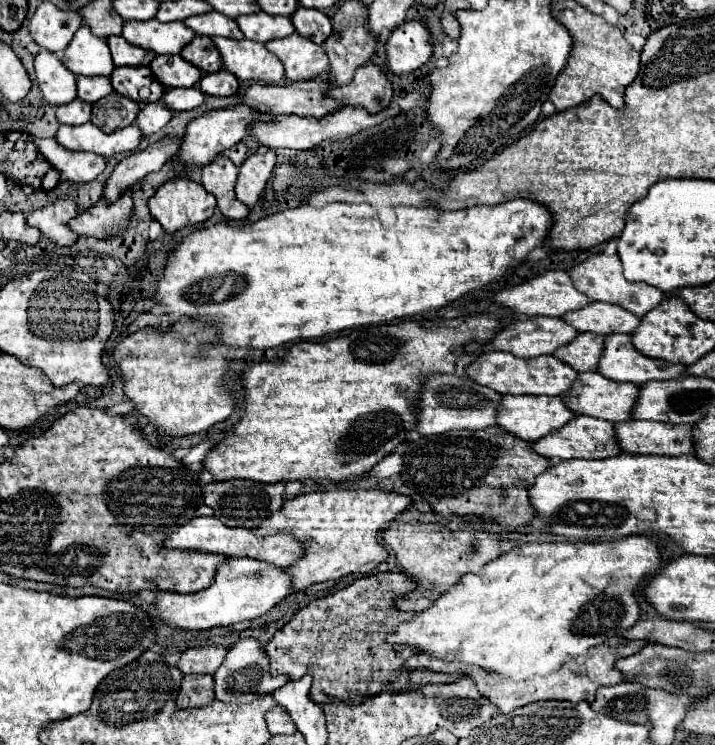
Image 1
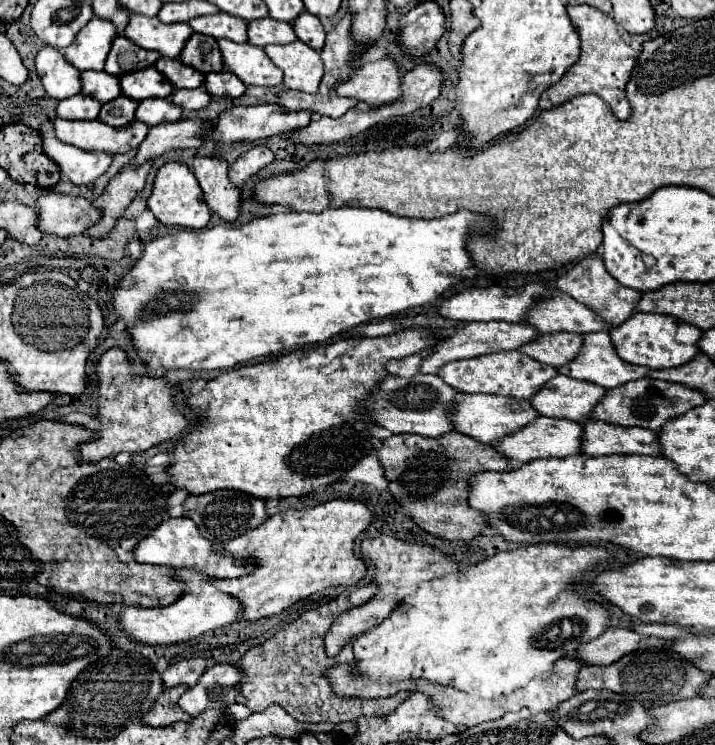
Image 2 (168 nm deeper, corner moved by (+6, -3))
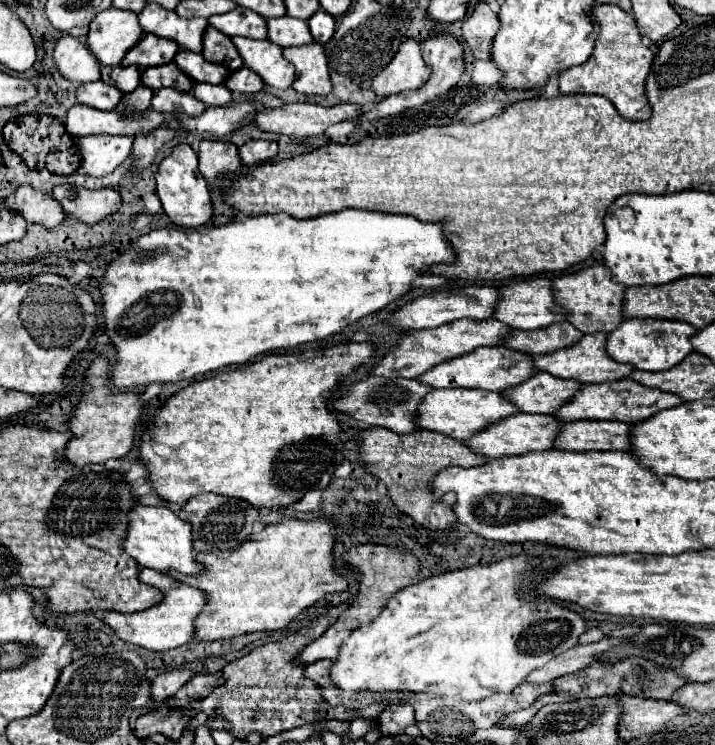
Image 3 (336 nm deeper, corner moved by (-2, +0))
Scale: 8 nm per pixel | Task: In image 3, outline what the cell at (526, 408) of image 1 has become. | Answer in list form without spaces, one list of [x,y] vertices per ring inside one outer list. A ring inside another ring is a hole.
[[[432,389],[416,409],[416,419],[418,419],[416,425],[420,429],[436,431],[462,441],[476,435],[490,423],[500,421],[512,413],[518,413],[518,409],[510,401],[506,401],[500,393],[480,391],[480,389]]]

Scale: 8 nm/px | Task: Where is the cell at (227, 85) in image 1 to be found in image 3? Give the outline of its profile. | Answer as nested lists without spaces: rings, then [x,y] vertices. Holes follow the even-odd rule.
[[[242,67],[242,69],[234,71],[234,73],[230,73],[230,77],[226,79],[224,85],[226,85],[230,91],[238,91],[238,93],[248,93],[248,95],[252,95],[252,93],[262,91],[264,81],[262,81],[254,71],[248,71],[248,67]]]

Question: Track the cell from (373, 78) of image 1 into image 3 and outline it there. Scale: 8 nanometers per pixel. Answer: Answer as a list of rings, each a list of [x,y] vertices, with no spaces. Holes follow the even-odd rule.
[[[406,39],[388,67],[370,81],[370,89],[378,95],[394,95],[408,89],[422,87],[430,77],[430,67],[422,59],[416,39]]]

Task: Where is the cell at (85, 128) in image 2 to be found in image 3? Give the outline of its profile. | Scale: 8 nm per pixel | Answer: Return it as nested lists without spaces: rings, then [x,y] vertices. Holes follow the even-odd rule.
[[[76,103],[68,111],[66,131],[74,137],[84,135],[138,135],[152,131],[164,123],[164,115],[158,111],[144,111],[142,115],[120,115],[118,111],[96,111],[94,107]]]

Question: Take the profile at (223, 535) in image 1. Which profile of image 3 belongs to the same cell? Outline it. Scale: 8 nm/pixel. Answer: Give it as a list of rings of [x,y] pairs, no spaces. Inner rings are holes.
[[[166,505],[132,507],[132,511],[128,515],[128,535],[124,537],[122,547],[132,559],[136,559],[136,563],[140,563],[142,567],[148,567],[148,569],[156,569],[156,571],[172,569],[172,571],[180,571],[184,575],[194,575],[194,573],[204,571],[204,567],[194,561],[190,523],[182,521]]]

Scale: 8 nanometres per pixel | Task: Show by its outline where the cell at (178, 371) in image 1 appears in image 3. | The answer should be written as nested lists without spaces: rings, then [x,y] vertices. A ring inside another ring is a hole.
[[[96,357],[90,363],[86,373],[94,373],[98,381],[88,393],[80,395],[80,401],[76,403],[72,415],[68,417],[68,429],[72,431],[72,439],[66,443],[64,461],[76,467],[84,467],[92,463],[106,463],[108,459],[120,459],[126,453],[130,453],[130,449],[134,447],[136,431],[140,425],[140,413],[144,405],[140,403],[138,393],[118,391],[112,395],[110,387],[106,385],[106,379],[108,379],[106,367],[108,367],[108,361],[104,357]]]

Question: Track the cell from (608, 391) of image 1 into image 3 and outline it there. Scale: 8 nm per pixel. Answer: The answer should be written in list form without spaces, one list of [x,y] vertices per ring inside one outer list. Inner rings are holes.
[[[550,373],[532,375],[520,383],[520,387],[512,387],[512,391],[502,391],[520,407],[524,413],[554,413],[560,405],[564,405],[582,385],[574,383],[572,379],[558,379]]]

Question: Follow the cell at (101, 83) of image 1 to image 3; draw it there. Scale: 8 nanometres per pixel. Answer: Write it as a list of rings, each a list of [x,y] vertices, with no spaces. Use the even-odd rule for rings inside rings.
[[[102,67],[102,79],[118,87],[122,93],[130,93],[140,85],[142,69],[140,67]]]

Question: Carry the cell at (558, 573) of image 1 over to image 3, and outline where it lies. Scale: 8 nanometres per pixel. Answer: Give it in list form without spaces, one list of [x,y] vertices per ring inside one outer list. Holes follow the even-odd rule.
[[[518,555],[518,557],[510,557],[510,559],[502,559],[498,563],[492,565],[476,565],[470,569],[462,569],[462,571],[452,571],[452,573],[444,573],[444,575],[436,575],[436,577],[428,577],[422,579],[414,585],[408,585],[404,589],[400,589],[396,595],[392,595],[384,607],[384,611],[366,625],[360,625],[356,631],[352,631],[352,635],[340,645],[338,657],[332,661],[330,667],[330,679],[332,685],[344,691],[374,691],[374,693],[384,693],[384,691],[414,691],[414,693],[428,693],[430,697],[448,697],[448,695],[462,695],[468,701],[482,701],[488,699],[492,695],[498,693],[512,693],[514,687],[518,687],[526,675],[538,667],[542,667],[544,663],[548,663],[550,659],[554,659],[556,655],[560,655],[562,651],[574,647],[578,643],[578,637],[586,631],[584,619],[570,609],[564,609],[560,605],[548,605],[548,603],[540,603],[540,601],[524,601],[520,597],[520,585],[528,579],[530,575],[530,565],[532,559]]]

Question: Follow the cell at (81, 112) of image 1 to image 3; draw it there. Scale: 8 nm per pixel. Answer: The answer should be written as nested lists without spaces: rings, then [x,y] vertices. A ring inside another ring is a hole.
[[[96,81],[96,83],[84,83],[78,87],[78,101],[86,103],[90,107],[102,109],[102,111],[112,111],[116,107],[116,103],[122,99],[122,91],[118,91],[116,87],[104,83],[104,81]]]

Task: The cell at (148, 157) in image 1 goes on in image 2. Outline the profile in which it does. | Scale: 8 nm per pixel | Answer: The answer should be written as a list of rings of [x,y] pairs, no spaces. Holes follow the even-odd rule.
[[[178,120],[178,122],[164,122],[152,126],[148,136],[140,144],[140,150],[134,158],[136,164],[144,164],[150,160],[160,158],[168,150],[176,148],[200,148],[202,134],[206,132],[210,122],[204,120]]]

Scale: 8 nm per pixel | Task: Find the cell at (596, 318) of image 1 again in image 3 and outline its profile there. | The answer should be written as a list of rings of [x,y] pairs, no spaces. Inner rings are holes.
[[[548,279],[508,283],[498,287],[498,291],[500,303],[496,303],[494,319],[508,323],[512,329],[548,327],[550,323],[564,319],[554,303]]]

